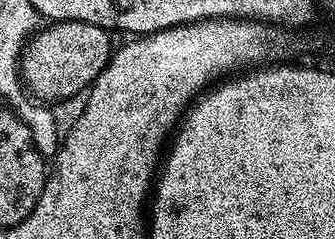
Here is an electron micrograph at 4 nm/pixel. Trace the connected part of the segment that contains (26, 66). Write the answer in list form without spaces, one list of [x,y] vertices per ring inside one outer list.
[[[51,21],[40,26],[19,56],[19,70],[26,90],[36,100],[51,105],[58,99],[73,98],[78,91],[86,92],[111,59],[113,42],[110,38],[107,28],[81,21]]]

